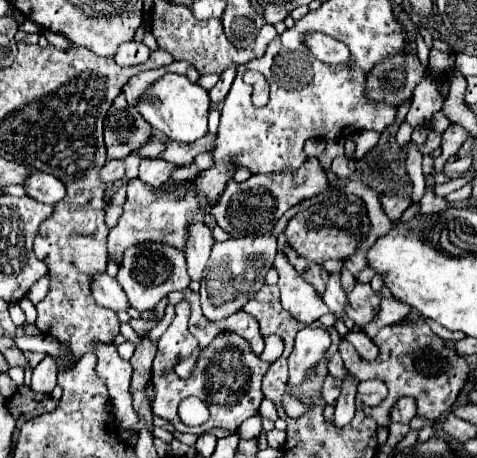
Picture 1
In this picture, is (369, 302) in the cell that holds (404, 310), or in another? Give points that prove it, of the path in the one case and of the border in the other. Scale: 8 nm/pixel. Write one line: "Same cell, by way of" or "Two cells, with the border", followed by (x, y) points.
Two cells, with the border (362, 329), (375, 319), (380, 310), (381, 300), (383, 299), (383, 295), (380, 292)

